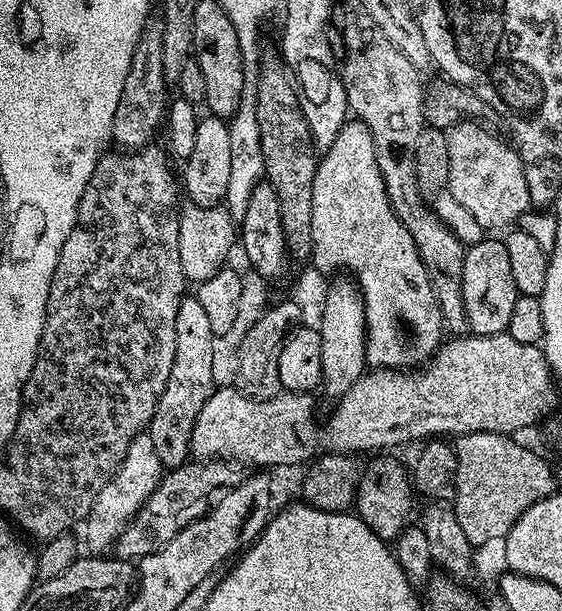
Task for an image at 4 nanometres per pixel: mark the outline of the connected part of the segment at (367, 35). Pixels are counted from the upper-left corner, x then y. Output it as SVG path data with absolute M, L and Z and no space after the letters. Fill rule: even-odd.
M351 18L343 26L348 38L347 59L344 60L343 67L341 67L341 62L337 73L342 79L343 87L347 93L347 105L350 113L366 126L375 142L375 162L379 166L379 174L383 177L387 197L391 199L391 207L401 220L401 224L405 228L409 228L409 236L413 236L413 240L417 244L419 258L427 265L427 269L431 273L431 288L435 292L435 299L439 301L444 327L451 332L463 332L468 329L465 304L463 303L465 246L464 243L459 243L458 236L451 234L450 228L427 207L426 200L428 201L428 199L421 193L415 175L415 145L417 144L417 136L421 136L425 125L423 117L425 86L423 90L422 84L419 83L420 71L417 67L401 51L393 48L393 44L389 44L386 38L376 33L366 21L363 22Z

